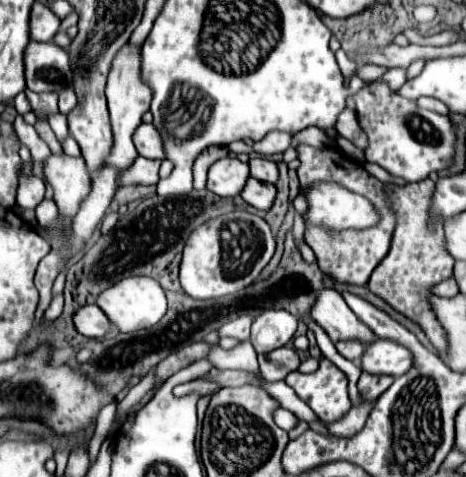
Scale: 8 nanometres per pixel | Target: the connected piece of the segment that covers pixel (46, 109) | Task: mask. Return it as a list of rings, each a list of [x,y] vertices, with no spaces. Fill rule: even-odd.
[[[26,89],[26,97],[38,119],[48,119],[50,115],[58,113],[58,95],[56,93],[32,93],[30,89]]]

